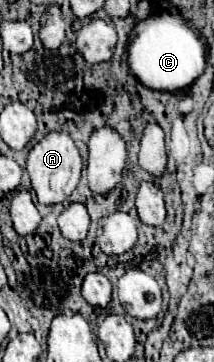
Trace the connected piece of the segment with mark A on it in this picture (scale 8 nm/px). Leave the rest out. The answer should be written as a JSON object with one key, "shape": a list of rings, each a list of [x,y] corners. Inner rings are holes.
{"shape":[[[49,133],[45,139],[41,139],[27,157],[27,173],[31,177],[31,185],[37,193],[37,199],[41,205],[55,205],[69,199],[73,189],[77,187],[81,179],[81,155],[73,143],[73,139],[67,133]]]}

